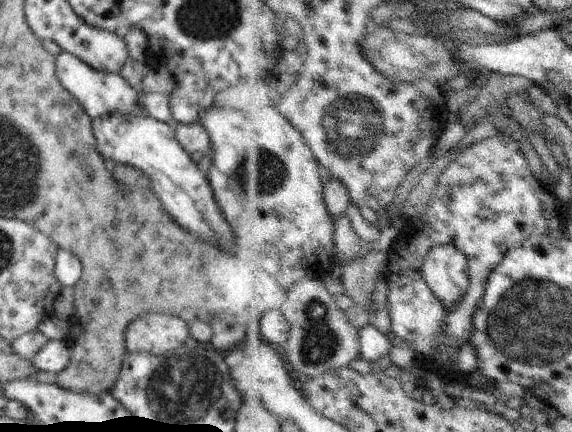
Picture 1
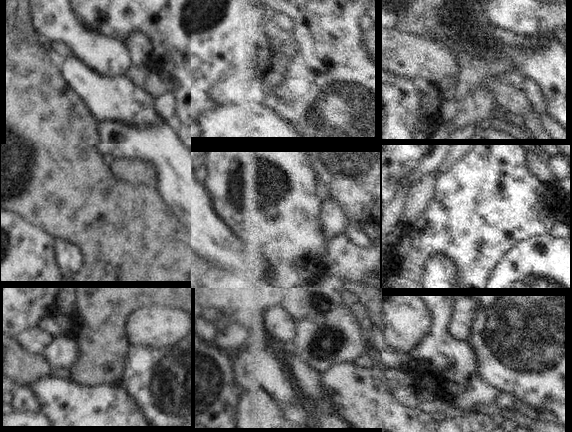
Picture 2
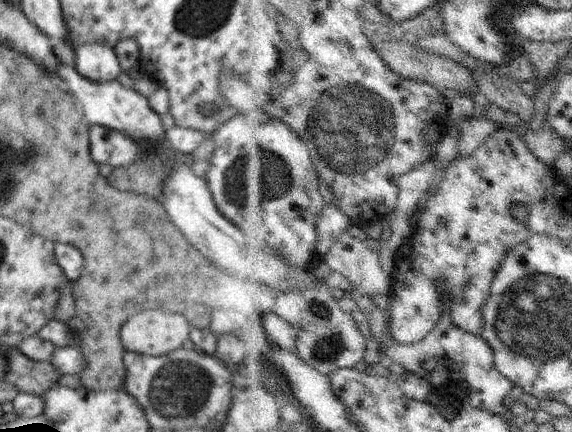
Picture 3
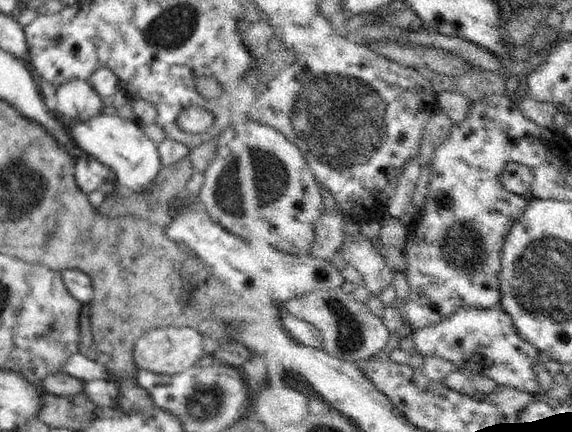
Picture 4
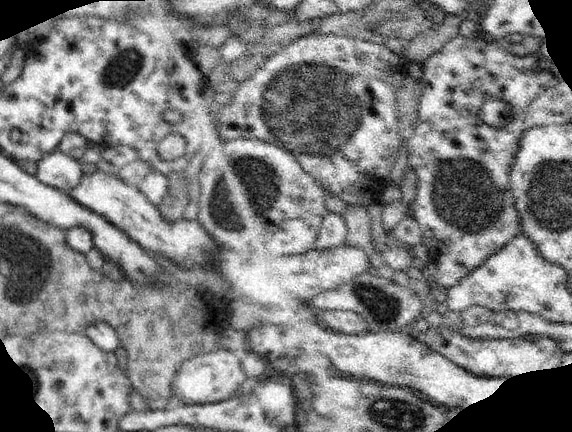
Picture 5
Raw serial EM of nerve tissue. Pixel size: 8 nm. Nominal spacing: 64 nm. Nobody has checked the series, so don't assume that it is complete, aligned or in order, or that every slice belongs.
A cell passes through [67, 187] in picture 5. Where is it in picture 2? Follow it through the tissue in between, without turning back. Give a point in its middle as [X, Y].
[51, 12]

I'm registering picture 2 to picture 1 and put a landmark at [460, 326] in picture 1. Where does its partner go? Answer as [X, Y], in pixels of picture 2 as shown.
[452, 333]

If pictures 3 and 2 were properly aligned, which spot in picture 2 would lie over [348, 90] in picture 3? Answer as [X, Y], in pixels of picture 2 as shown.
[341, 83]

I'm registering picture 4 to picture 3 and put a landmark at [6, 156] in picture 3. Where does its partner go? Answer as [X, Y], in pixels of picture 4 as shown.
[0, 195]

